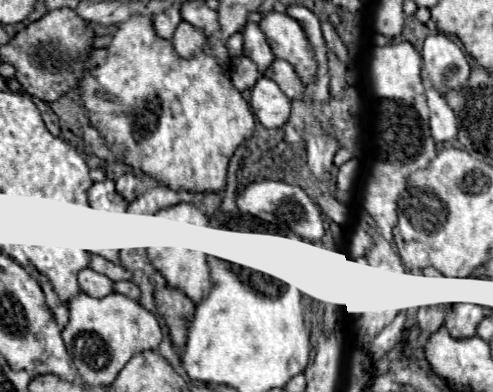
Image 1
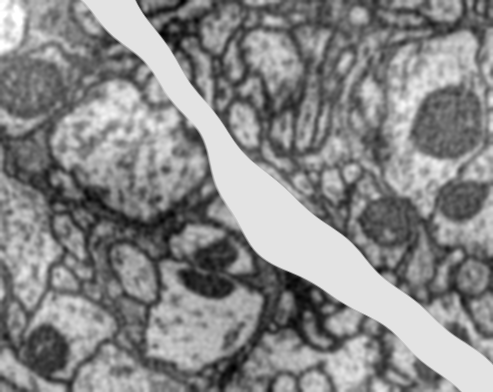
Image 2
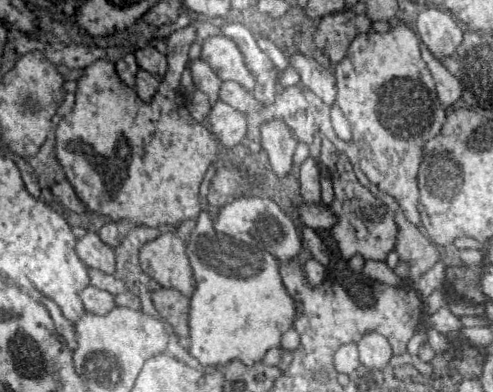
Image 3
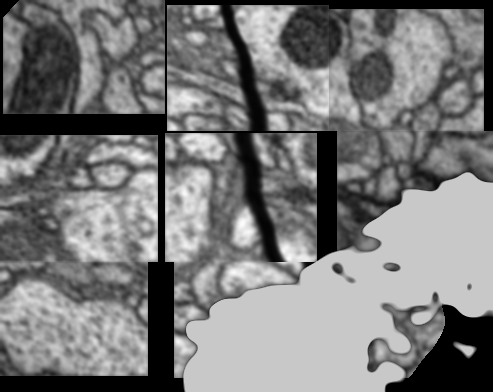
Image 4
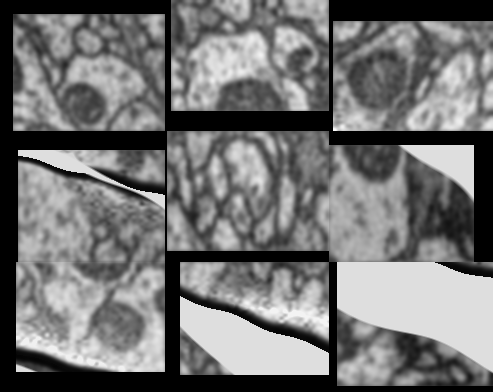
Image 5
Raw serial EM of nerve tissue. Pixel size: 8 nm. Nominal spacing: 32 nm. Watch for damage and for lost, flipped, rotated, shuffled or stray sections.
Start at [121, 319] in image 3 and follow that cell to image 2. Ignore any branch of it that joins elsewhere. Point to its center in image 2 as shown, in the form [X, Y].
[64, 331]

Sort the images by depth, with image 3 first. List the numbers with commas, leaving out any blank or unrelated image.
3, 1, 5, 4, 2

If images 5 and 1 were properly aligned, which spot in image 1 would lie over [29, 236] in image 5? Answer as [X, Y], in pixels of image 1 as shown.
[24, 169]

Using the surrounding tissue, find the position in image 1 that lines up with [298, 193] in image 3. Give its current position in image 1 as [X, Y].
[332, 189]

